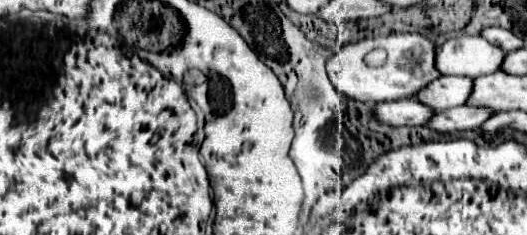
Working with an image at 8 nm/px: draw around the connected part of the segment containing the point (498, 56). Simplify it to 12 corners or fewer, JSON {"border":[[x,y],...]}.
{"border":[[483,36],[437,48],[443,76],[499,72],[505,52]]}

